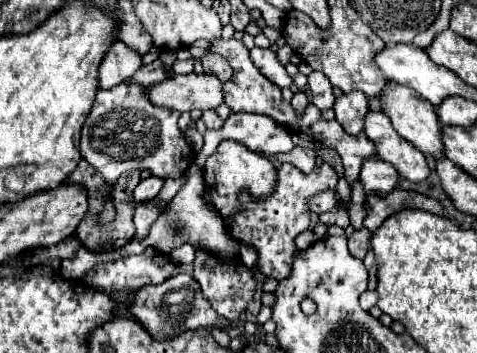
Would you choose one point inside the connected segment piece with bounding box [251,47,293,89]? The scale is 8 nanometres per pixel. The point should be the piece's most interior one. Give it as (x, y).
(265, 60)

